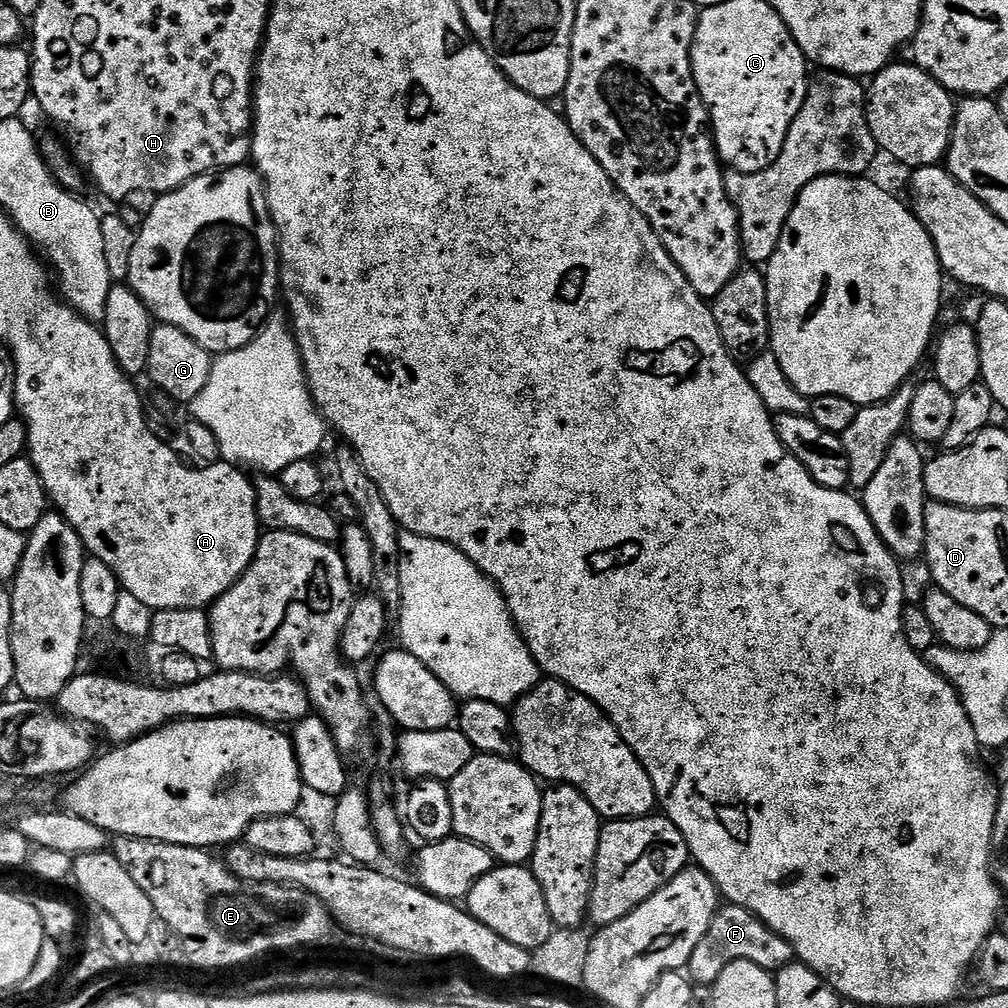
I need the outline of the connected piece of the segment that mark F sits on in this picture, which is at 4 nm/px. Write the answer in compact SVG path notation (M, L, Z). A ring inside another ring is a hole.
M728 904L717 911L716 916L710 922L710 930L694 946L694 954L690 954L686 972L693 985L712 986L715 985L718 974L730 966L730 962L754 962L754 966L762 966L762 970L773 974L780 972L786 966L790 966L796 960L796 951L766 922L762 922L750 910L746 910L737 904Z

